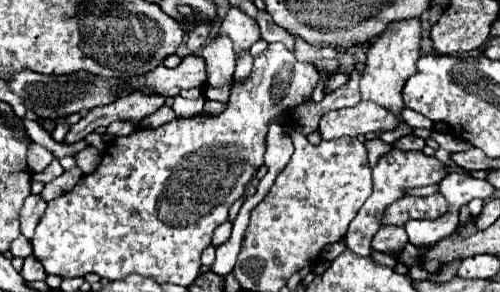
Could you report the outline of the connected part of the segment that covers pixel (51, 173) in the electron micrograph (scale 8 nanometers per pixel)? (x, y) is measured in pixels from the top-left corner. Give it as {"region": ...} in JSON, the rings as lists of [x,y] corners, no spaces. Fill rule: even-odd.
{"region":[[[52,160],[50,166],[46,166],[40,174],[32,174],[32,180],[42,182],[42,184],[48,184],[48,182],[52,182],[54,178],[58,178],[62,172],[64,172],[64,170],[62,170],[60,162],[58,162],[58,160]]]}

